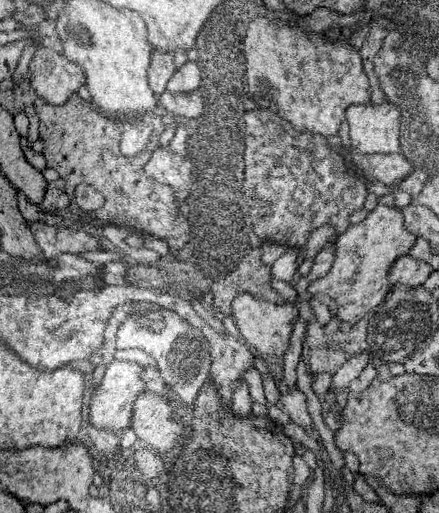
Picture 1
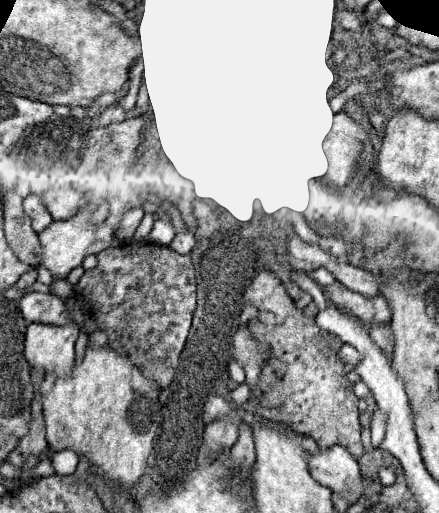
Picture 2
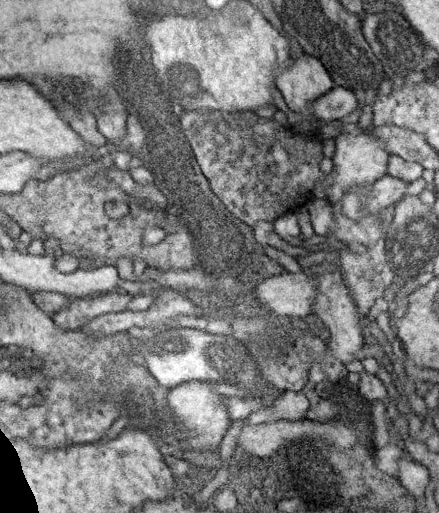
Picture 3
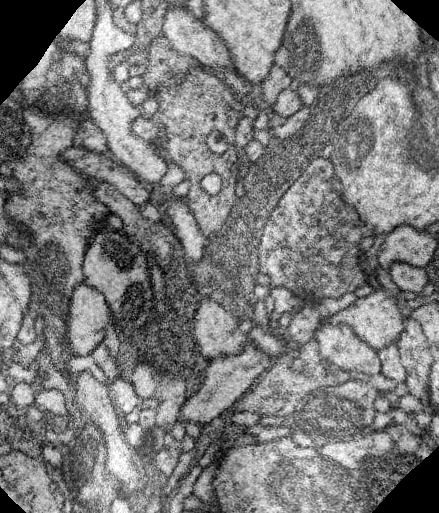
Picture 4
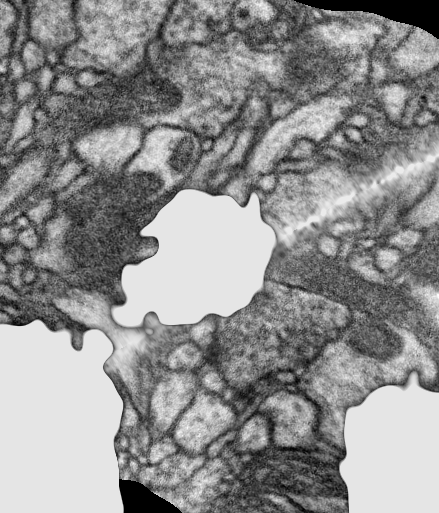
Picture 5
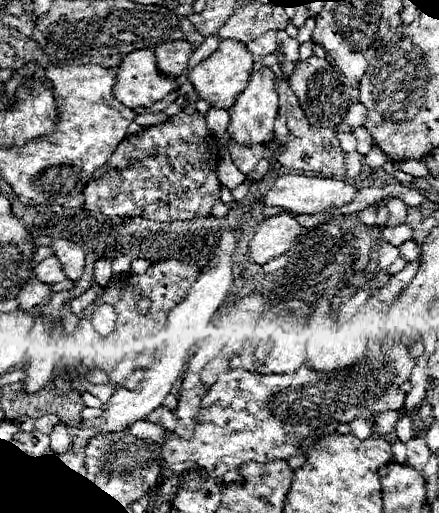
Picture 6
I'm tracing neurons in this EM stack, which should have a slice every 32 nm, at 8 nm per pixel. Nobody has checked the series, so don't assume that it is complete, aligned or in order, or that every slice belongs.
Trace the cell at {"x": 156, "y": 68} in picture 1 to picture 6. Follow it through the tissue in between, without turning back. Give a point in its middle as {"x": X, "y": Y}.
{"x": 34, "y": 291}

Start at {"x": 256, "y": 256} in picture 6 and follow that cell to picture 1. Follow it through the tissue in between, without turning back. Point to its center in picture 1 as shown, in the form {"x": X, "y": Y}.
{"x": 266, "y": 327}

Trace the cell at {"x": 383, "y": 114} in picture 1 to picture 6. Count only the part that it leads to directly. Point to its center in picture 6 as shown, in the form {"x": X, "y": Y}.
{"x": 139, "y": 82}

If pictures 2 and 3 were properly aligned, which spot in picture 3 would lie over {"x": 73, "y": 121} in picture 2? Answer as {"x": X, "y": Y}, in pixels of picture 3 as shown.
{"x": 412, "y": 274}

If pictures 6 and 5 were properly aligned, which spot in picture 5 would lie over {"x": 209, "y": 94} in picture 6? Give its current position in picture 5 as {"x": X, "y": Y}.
{"x": 219, "y": 404}

